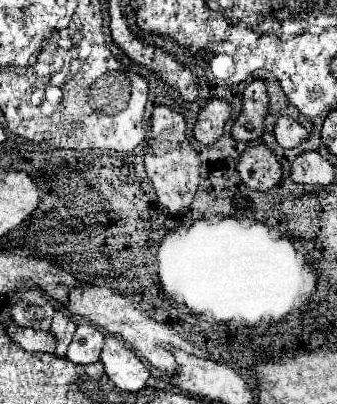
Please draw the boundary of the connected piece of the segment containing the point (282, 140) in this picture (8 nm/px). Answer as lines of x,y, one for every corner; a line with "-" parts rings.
279,117
277,123
273,125
273,137
277,141
277,145
285,147
285,149
293,149
297,147
303,139
309,137
309,133
305,131
305,127
301,127
297,121
293,121
291,117

